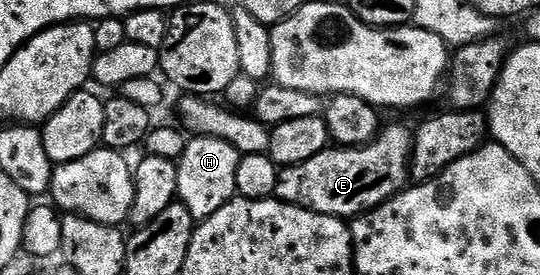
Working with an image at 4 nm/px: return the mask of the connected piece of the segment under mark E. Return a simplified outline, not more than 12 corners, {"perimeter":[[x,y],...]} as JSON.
{"perimeter":[[414,133],[285,165],[275,196],[355,219],[410,181]]}

